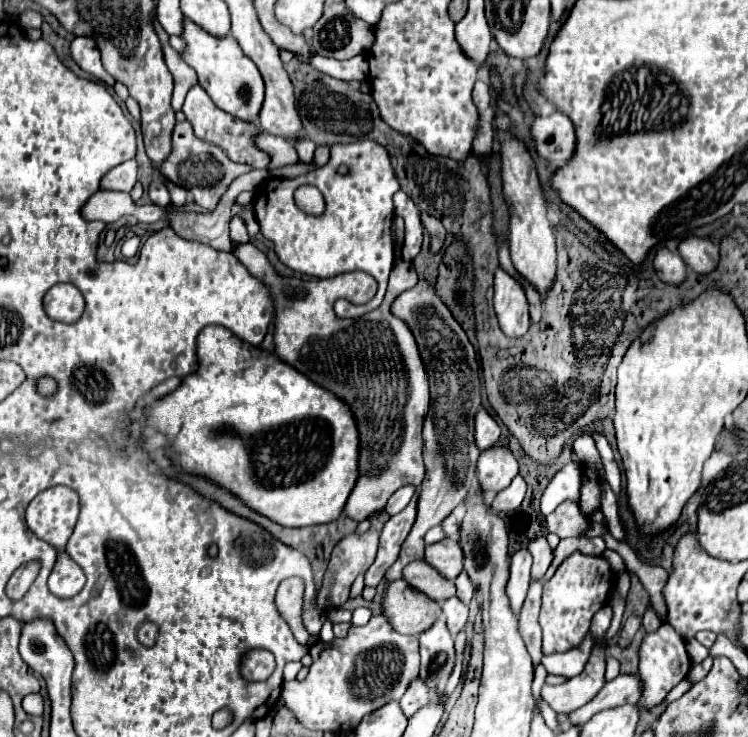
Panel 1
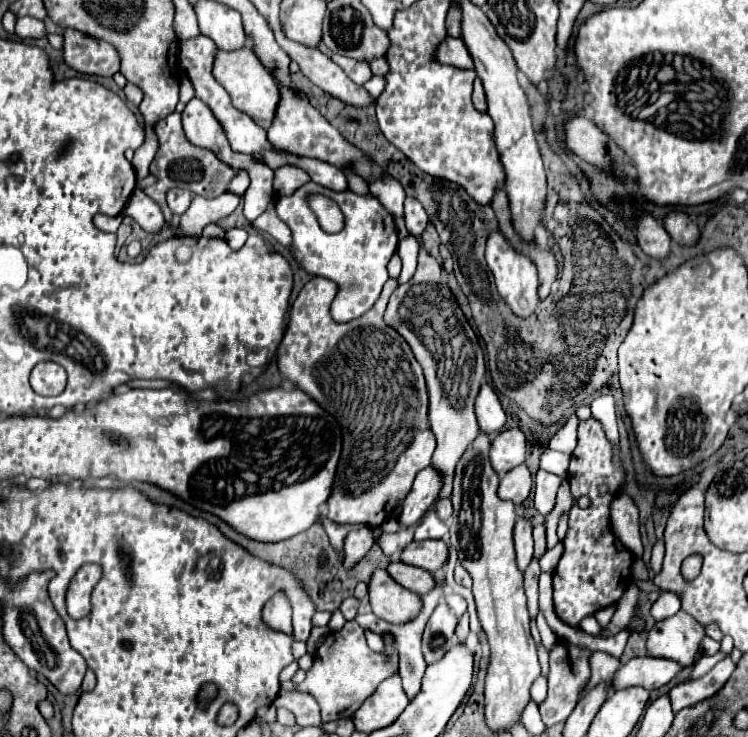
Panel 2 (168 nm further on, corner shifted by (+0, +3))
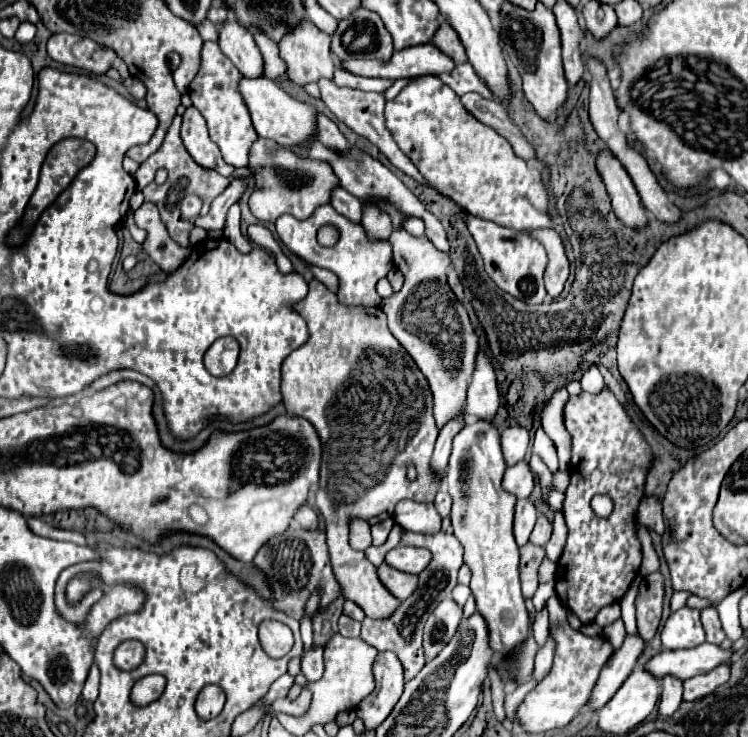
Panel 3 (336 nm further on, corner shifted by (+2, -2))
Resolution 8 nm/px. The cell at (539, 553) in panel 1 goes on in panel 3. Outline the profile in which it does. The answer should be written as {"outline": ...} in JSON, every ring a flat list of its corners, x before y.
{"outline":[[540,515,538,521,536,521,536,527,534,527,532,535,530,535,530,543,544,547,544,545,548,543,548,539,550,539,550,533,552,533,550,521,548,521,544,515]]}

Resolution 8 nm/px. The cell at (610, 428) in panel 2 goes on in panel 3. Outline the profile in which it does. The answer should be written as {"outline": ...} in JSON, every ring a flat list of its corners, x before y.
{"outline":[[590,367,588,371,582,371,582,389,586,393,592,393,592,395,600,395,602,393,604,379,602,379,598,367]]}

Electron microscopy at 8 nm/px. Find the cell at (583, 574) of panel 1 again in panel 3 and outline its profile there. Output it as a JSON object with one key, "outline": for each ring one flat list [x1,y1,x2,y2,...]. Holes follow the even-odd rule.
{"outline":[[604,389,600,395,582,393,580,397,570,397,564,409,564,423,568,433,572,435,572,459,570,459,570,485,566,489,566,501,564,501,564,519,568,525,568,541,564,547,562,557,558,559,558,571,556,571,556,595,558,599,582,621,592,623,596,613,612,603,618,603,632,581,636,579,636,571,642,561,640,553,640,541,634,533,634,511,640,505,640,499,644,495,644,481,646,471,650,467,650,447,622,409,622,405,616,401,616,397],[594,495,608,495,614,501,614,511,608,517,598,517,592,507,590,499]]}

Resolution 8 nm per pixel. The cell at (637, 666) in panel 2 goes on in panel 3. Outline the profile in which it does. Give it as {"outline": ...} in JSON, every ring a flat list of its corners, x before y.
{"outline":[[704,643,698,645,694,649,682,649,682,651,662,651,658,655,654,655,644,669,652,675,652,677,678,677,680,681,686,681,694,675,700,673,708,673,710,669,722,665,722,663,730,663,732,651,724,651,718,645,712,643]]}

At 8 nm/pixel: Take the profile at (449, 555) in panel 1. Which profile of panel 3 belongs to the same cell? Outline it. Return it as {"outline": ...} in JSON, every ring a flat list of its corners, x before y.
{"outline":[[394,547,388,555,386,555,386,563,398,571,404,573,422,573,422,569,426,569,426,565,430,563,430,551,422,549,422,547]]}

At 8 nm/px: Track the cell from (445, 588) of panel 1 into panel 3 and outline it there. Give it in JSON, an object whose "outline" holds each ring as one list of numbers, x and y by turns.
{"outline":[[382,563,378,567,378,577,386,585,386,589,392,591,392,595,398,597,400,601,410,597,410,593,414,593,414,589,418,587,418,577,416,575,402,573,402,571,386,565,386,563]]}

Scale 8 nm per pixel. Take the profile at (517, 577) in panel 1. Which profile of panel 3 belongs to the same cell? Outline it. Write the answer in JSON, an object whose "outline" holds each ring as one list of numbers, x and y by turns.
{"outline":[[520,499,516,503,516,515,514,515,514,537,516,537,516,543,518,547,526,545,528,543,528,537,534,529,534,523,536,523,536,509,534,505,530,503,530,499]]}

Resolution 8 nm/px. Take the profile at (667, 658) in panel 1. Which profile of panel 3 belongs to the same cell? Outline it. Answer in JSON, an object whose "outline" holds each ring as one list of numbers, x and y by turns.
{"outline":[[682,607,680,611,672,613,664,623,660,637,662,649,690,649,702,645,706,639,700,623,700,611]]}

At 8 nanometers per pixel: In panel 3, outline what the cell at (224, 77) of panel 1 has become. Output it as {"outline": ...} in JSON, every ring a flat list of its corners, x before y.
{"outline":[[244,77,238,85,238,91,242,93,242,99,246,101,254,129,260,137,272,139,278,145,290,147,290,145,302,143,310,139,312,135,316,135,316,123,314,123,316,109,288,95,276,81,266,79,266,77,254,77,254,79]]}

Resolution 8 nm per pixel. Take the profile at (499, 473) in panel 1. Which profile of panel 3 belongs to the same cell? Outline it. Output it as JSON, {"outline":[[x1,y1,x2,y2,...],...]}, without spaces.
{"outline":[[508,427,500,433,500,443,502,443,502,453,506,459,506,465,514,465,524,459,524,453,528,449,528,431,524,427]]}

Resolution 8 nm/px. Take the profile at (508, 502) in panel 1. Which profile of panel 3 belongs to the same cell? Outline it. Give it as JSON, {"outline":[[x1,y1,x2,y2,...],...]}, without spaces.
{"outline":[[520,461,520,463,506,469,502,489,506,489,508,493,514,493,516,499,530,497,530,493,534,489,534,475,532,475,526,461]]}

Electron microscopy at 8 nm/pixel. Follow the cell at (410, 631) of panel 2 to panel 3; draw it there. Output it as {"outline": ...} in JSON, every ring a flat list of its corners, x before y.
{"outline":[[406,531,402,535,402,541,407,545,416,545,416,547,426,547,428,551,432,551,432,561,430,565,418,575,420,583,418,589,406,599,402,601,402,605,398,607,398,611,386,619,364,619,362,621,362,633,360,637,370,643,372,647,376,647,378,651,392,651,396,653,396,657,400,659,400,663,404,665,404,681,410,681,418,675,418,671,424,667,424,651,422,651,422,629,426,623,426,617,430,617,430,613,436,609,436,605,450,597,454,585,456,585,456,575,458,569,462,567,462,545,458,543,458,539,452,533,436,533,436,535,420,535,420,533,412,533]]}

